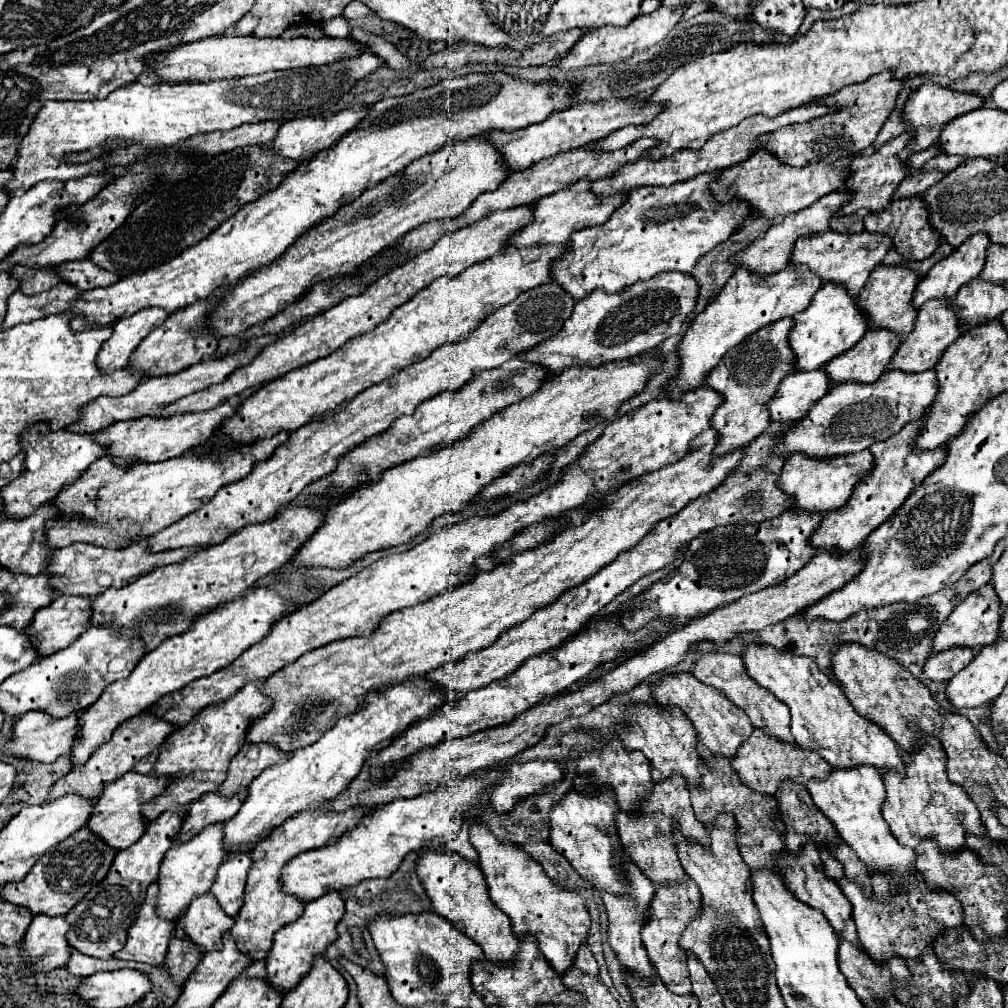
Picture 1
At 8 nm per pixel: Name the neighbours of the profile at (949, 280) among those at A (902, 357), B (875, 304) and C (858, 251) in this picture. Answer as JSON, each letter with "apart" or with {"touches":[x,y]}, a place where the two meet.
{"A":{"touches":[934,299]},"B":{"touches":[913,294]},"C":"apart"}

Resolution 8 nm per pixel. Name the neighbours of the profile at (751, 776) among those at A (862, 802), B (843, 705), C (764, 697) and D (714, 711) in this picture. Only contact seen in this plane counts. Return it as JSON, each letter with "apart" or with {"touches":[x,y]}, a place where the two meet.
{"A":{"touches":[818,777]},"B":{"touches":[815,751]},"C":{"touches":[773,735]},"D":{"touches":[741,743]}}

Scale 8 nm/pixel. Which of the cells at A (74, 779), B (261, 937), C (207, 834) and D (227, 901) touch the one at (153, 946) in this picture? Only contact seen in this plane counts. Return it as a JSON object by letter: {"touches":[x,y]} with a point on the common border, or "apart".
{"A":"apart","B":"apart","C":{"touches":[156,907]},"D":"apart"}

